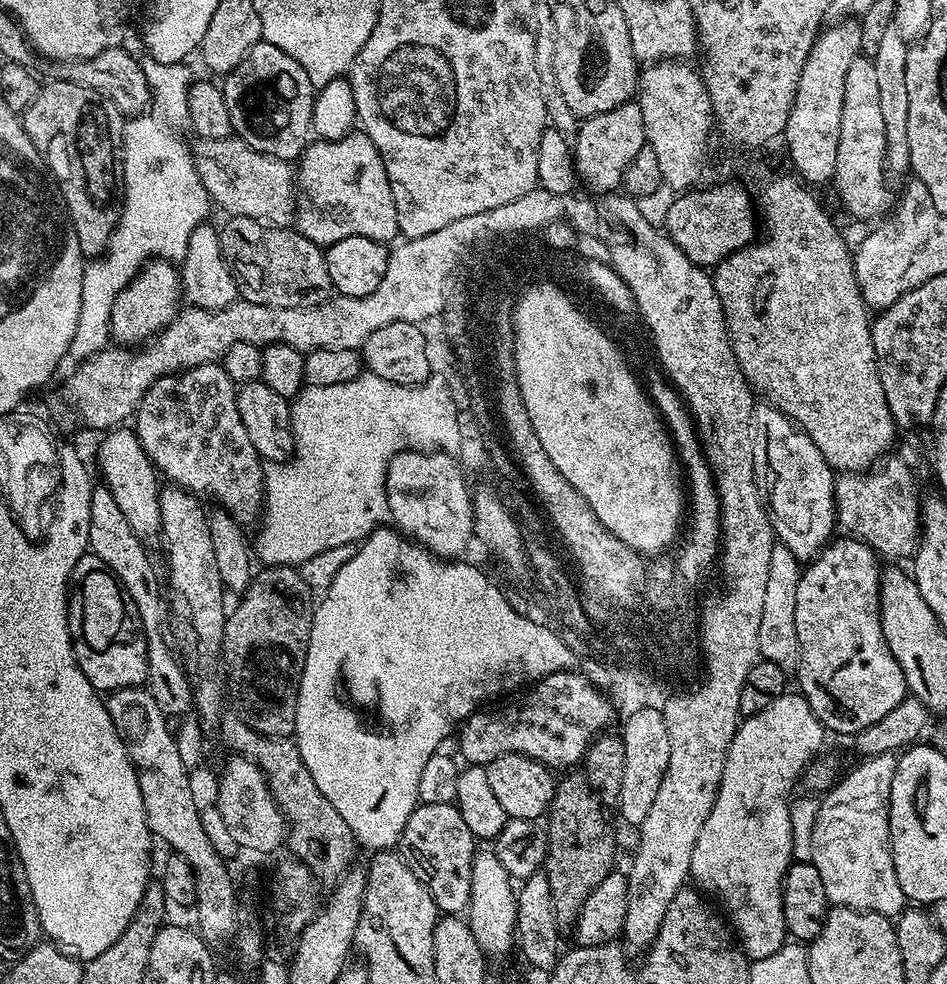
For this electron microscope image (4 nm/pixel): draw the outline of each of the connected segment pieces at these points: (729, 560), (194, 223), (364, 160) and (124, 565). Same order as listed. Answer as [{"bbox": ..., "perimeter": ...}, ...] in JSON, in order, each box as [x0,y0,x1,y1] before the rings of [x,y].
[{"bbox":[603,194,778,954],"perimeter":[[[608,194],[603,197],[603,200],[605,214],[608,215],[618,227],[625,228],[625,230],[628,231],[628,237],[626,237],[625,240],[620,240],[617,244],[609,246],[608,255],[606,255],[607,259],[610,261],[613,270],[621,276],[622,281],[628,284],[630,290],[634,294],[634,298],[637,299],[639,319],[642,320],[645,316],[648,316],[648,319],[643,321],[642,324],[650,333],[651,342],[655,349],[655,359],[658,361],[664,376],[672,380],[675,380],[674,378],[679,378],[678,382],[675,381],[674,387],[680,396],[683,397],[683,401],[687,405],[687,409],[695,421],[695,428],[699,433],[700,443],[703,445],[705,458],[708,460],[709,468],[713,472],[713,480],[716,483],[717,493],[720,496],[721,502],[721,538],[720,551],[718,553],[718,576],[720,572],[721,578],[724,579],[724,589],[722,589],[721,592],[705,606],[704,613],[700,616],[700,648],[704,651],[704,681],[702,681],[693,692],[680,692],[677,696],[669,695],[667,699],[663,701],[665,704],[662,704],[662,711],[664,713],[664,721],[666,722],[668,737],[670,738],[670,762],[666,766],[666,774],[662,778],[662,786],[658,786],[658,795],[654,797],[654,803],[650,805],[650,814],[646,814],[646,818],[638,826],[640,841],[636,844],[636,857],[633,858],[632,865],[630,865],[629,868],[626,868],[626,875],[628,877],[628,897],[626,898],[626,922],[624,923],[622,940],[629,953],[640,952],[639,954],[644,954],[652,947],[654,938],[662,926],[662,918],[666,918],[666,910],[670,910],[670,902],[674,902],[674,898],[689,883],[692,875],[690,858],[694,854],[694,842],[698,842],[698,830],[702,830],[702,822],[706,822],[706,818],[710,814],[710,810],[716,801],[716,791],[720,788],[720,779],[722,778],[722,770],[724,769],[724,759],[728,753],[730,742],[734,738],[734,734],[742,719],[740,710],[742,686],[746,686],[746,674],[750,674],[752,667],[762,659],[760,655],[760,647],[758,646],[758,630],[762,623],[762,597],[766,594],[766,577],[770,570],[770,550],[774,550],[774,546],[778,541],[772,530],[770,518],[764,509],[764,502],[760,495],[760,491],[758,490],[758,486],[756,485],[756,475],[754,474],[754,438],[752,437],[754,393],[736,361],[736,355],[732,349],[732,341],[728,338],[728,327],[724,321],[724,311],[720,305],[720,299],[716,293],[716,288],[712,284],[712,276],[709,275],[705,269],[701,268],[700,265],[690,262],[690,260],[682,254],[682,250],[678,250],[678,246],[670,237],[668,237],[668,235],[663,231],[657,230],[650,222],[646,222],[646,218],[642,218],[642,210],[640,209],[639,203],[637,203],[633,197],[627,194]]]},{"bbox":[68,58,210,362],"perimeter":[[[144,58],[140,60],[142,70],[146,74],[146,82],[150,86],[152,91],[152,102],[150,107],[143,114],[139,116],[133,116],[124,125],[124,178],[122,181],[122,207],[120,209],[120,220],[116,224],[114,234],[110,238],[106,251],[92,259],[89,259],[85,263],[82,269],[82,275],[78,280],[78,293],[80,292],[80,300],[78,299],[78,326],[74,330],[72,339],[68,342],[68,356],[71,359],[75,359],[76,362],[87,362],[92,359],[93,356],[97,356],[100,351],[109,347],[110,337],[112,335],[111,330],[111,310],[114,308],[115,299],[118,298],[118,294],[123,290],[136,275],[140,272],[140,269],[146,262],[151,261],[153,258],[159,258],[163,261],[179,262],[183,260],[186,254],[186,246],[190,242],[190,234],[195,230],[199,224],[205,223],[209,219],[208,208],[210,209],[210,201],[208,198],[208,191],[206,186],[202,186],[202,178],[198,178],[198,170],[196,169],[196,163],[192,157],[192,149],[189,141],[184,141],[182,137],[176,133],[176,128],[180,128],[189,123],[188,119],[188,86],[190,83],[190,76],[184,73],[186,70],[184,64],[163,64],[157,60],[151,58]]]},{"bbox":[294,130,398,246],"perimeter":[[[353,130],[337,140],[313,139],[300,153],[294,175],[297,190],[294,228],[310,238],[310,242],[327,246],[355,236],[381,242],[397,239],[398,210],[394,210],[386,166],[363,130]]]},{"bbox":[88,486,206,770],"perimeter":[[[103,486],[93,487],[90,498],[88,547],[91,555],[102,558],[102,562],[106,562],[106,566],[110,566],[110,570],[120,579],[122,586],[130,594],[130,598],[134,598],[134,606],[138,606],[138,618],[142,618],[148,647],[148,678],[146,681],[148,693],[152,695],[154,702],[158,702],[158,710],[162,710],[162,714],[166,718],[182,762],[189,770],[196,770],[196,767],[204,760],[204,731],[206,728],[196,709],[193,681],[191,679],[188,681],[188,676],[184,673],[183,666],[180,665],[181,657],[175,651],[172,653],[168,649],[166,616],[164,620],[164,592],[160,589],[156,568],[152,565],[144,544],[145,541],[134,534],[130,522],[126,522],[126,514],[122,514],[118,502],[114,502],[114,494]]]}]

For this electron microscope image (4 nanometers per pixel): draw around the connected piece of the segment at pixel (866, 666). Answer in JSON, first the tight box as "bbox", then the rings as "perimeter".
{"bbox":[794,538,908,734],"perimeter":[[[859,538],[833,539],[822,552],[801,571],[798,582],[798,603],[794,606],[794,626],[798,626],[800,647],[799,691],[810,702],[810,710],[829,733],[855,734],[874,726],[908,692],[902,666],[890,654],[880,621],[881,561],[875,552]]]}

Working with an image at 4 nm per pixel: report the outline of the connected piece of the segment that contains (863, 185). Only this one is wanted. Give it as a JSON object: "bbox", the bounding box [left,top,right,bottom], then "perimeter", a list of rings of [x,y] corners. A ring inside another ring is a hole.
{"bbox":[834,54,888,220],"perimeter":[[[863,54],[850,62],[846,73],[846,90],[842,97],[842,134],[838,134],[838,162],[834,185],[844,208],[856,220],[872,220],[888,208],[888,180],[886,175],[886,126],[882,122],[882,109],[878,91],[878,77],[871,56]]]}

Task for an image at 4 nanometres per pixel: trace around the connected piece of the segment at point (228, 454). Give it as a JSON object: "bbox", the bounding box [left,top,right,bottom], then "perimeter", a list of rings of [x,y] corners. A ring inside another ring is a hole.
{"bbox":[134,363,264,526],"perimeter":[[[223,363],[203,364],[175,372],[173,376],[158,378],[146,390],[134,413],[134,431],[142,450],[146,450],[152,467],[165,481],[177,484],[193,494],[213,496],[215,503],[230,513],[241,526],[255,525],[261,519],[264,506],[264,469],[260,456],[242,426],[238,415],[236,394],[238,386],[226,374]]]}

